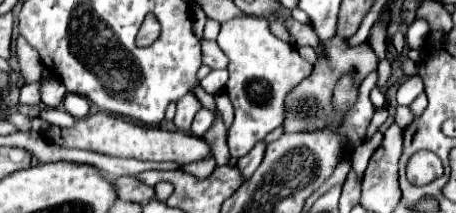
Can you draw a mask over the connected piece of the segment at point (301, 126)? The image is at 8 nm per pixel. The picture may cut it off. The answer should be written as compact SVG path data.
M339 16L339 24L337 24L337 36L329 42L323 44L323 52L327 54L327 60L319 58L315 62L315 70L313 74L303 82L299 84L285 100L285 106L287 106L287 112L285 112L285 132L301 132L301 130L317 130L319 126L323 126L323 122L329 122L331 120L331 92L333 92L333 86L337 82L337 78L349 70L357 70L357 82L361 84L361 80L377 68L377 58L375 58L375 52L371 50L369 44L363 44L363 46L355 46L355 48L349 48L345 44L345 38L351 38L357 28L361 24L361 18L351 18L351 16Z

